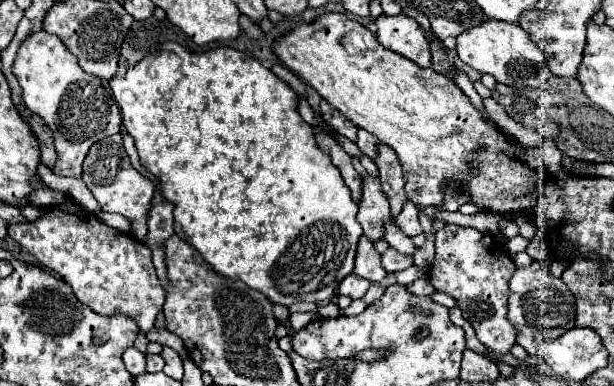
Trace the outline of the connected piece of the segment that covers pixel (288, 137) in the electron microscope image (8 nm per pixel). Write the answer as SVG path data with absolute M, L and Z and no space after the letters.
M168 41L162 45L160 51L146 55L138 65L134 65L130 71L126 71L124 79L114 77L110 81L114 99L122 111L122 123L132 135L140 163L160 179L162 195L174 203L174 231L178 237L186 239L190 245L194 245L202 257L214 267L216 273L228 277L228 279L240 279L248 287L258 289L264 293L272 303L280 305L292 305L296 301L326 301L330 299L340 281L352 273L354 269L354 255L356 255L356 245L358 245L358 229L360 223L356 221L358 205L350 197L350 189L344 185L338 169L332 165L330 155L324 153L318 143L314 129L302 121L298 113L298 97L296 93L280 81L270 69L266 69L258 59L230 49L230 47L218 47L210 51L193 52L174 41Z

